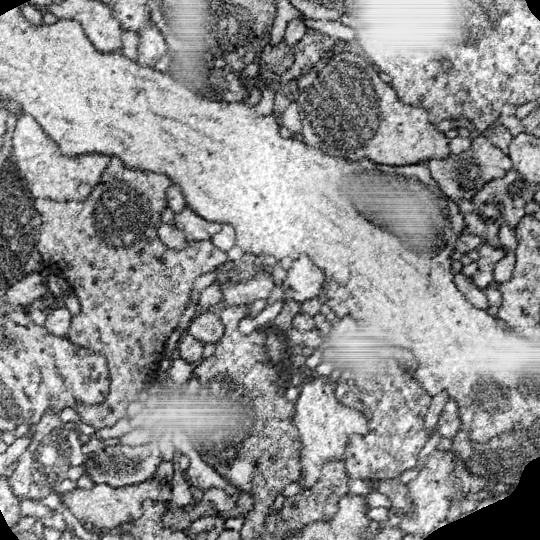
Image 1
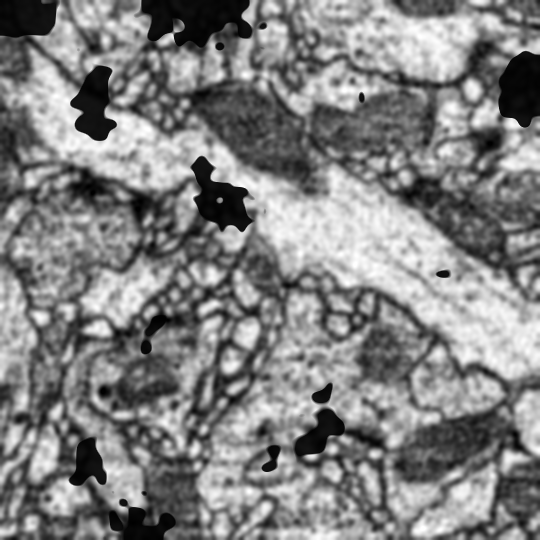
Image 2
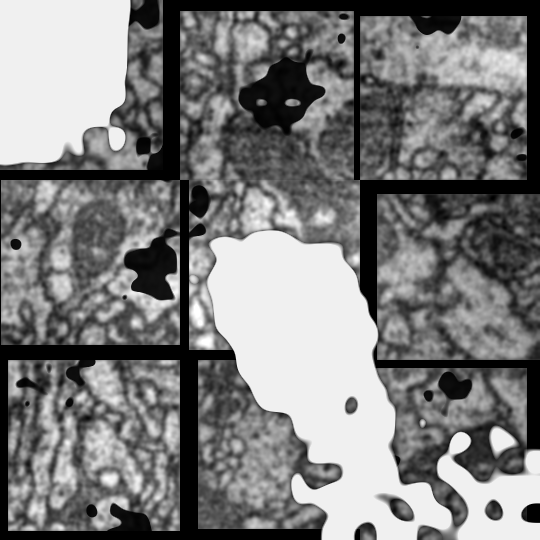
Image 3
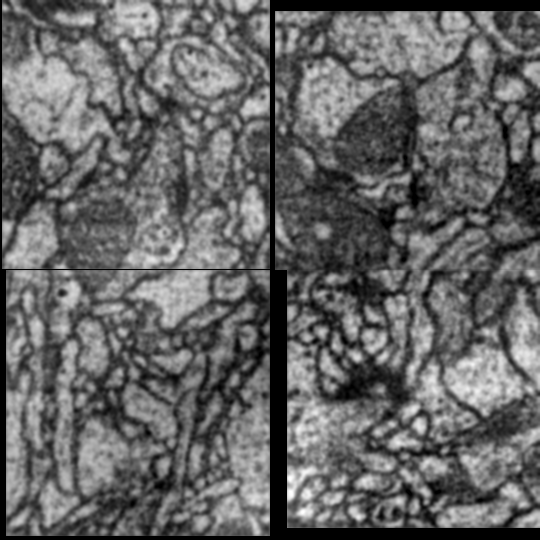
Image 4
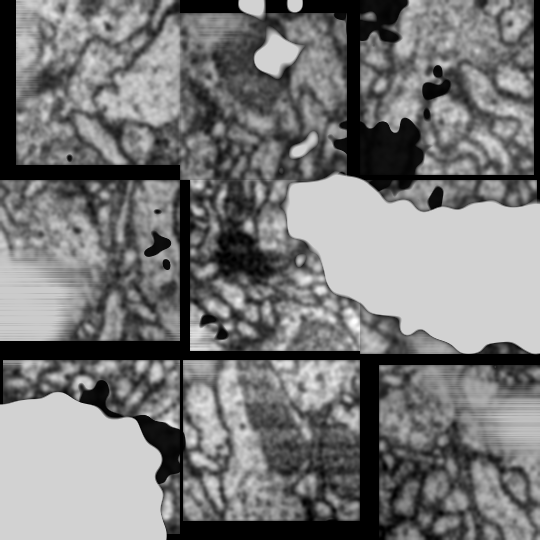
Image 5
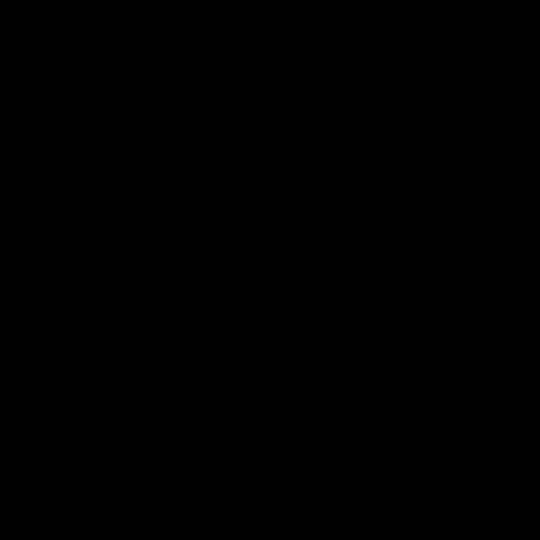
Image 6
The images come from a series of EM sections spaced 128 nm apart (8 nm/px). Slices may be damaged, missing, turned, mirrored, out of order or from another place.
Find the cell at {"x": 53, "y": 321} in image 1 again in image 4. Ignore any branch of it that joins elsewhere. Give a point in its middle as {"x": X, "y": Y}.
{"x": 369, "y": 482}

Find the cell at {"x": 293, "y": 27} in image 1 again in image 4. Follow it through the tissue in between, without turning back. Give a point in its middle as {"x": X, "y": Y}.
{"x": 504, "y": 90}

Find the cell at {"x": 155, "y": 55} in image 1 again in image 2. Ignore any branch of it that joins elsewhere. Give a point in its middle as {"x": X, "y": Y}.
{"x": 517, "y": 243}

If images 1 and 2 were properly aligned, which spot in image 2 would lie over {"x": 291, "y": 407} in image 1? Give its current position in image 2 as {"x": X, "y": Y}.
{"x": 127, "y": 314}

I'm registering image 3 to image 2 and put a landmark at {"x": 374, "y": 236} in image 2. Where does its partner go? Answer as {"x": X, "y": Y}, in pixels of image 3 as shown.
{"x": 405, "y": 258}

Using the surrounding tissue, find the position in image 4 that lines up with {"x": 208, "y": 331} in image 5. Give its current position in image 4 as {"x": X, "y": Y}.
{"x": 357, "y": 509}

